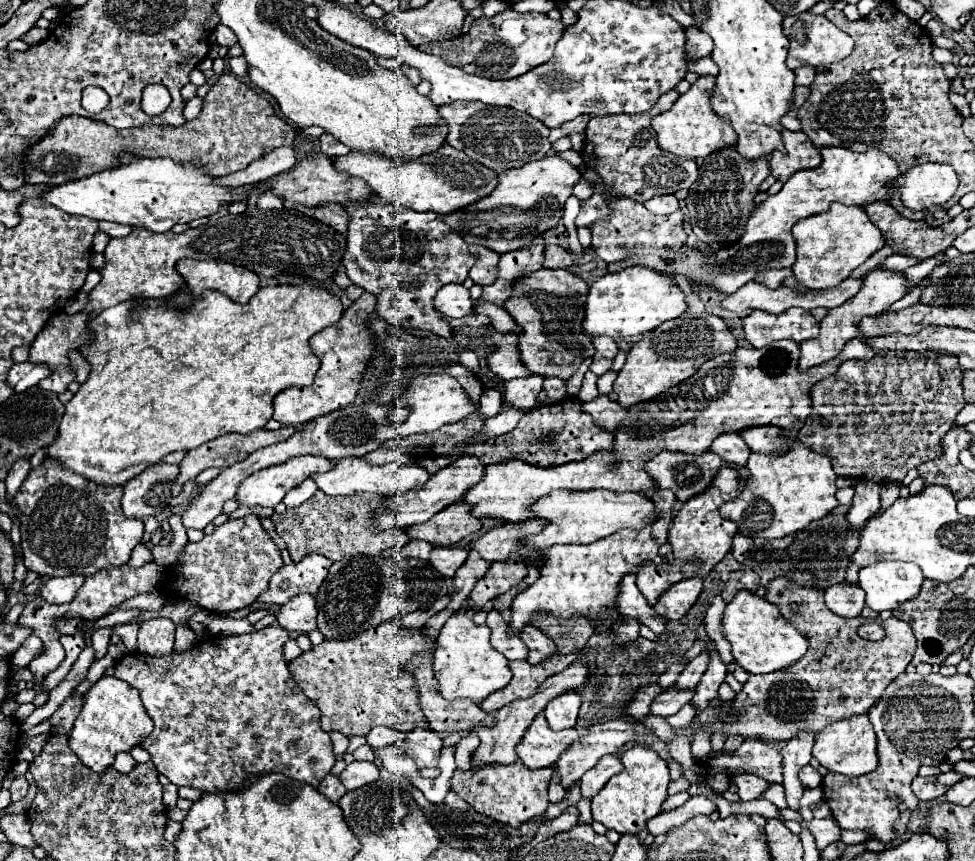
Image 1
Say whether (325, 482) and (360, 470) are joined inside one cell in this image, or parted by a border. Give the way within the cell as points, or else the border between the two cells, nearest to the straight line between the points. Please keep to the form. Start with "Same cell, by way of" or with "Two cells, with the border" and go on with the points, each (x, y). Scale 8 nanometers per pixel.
Same cell, by way of (344, 484)

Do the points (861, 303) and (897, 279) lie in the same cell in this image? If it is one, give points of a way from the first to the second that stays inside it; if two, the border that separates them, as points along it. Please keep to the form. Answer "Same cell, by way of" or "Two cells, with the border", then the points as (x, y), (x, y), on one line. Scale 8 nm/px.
Same cell, by way of (874, 292)

